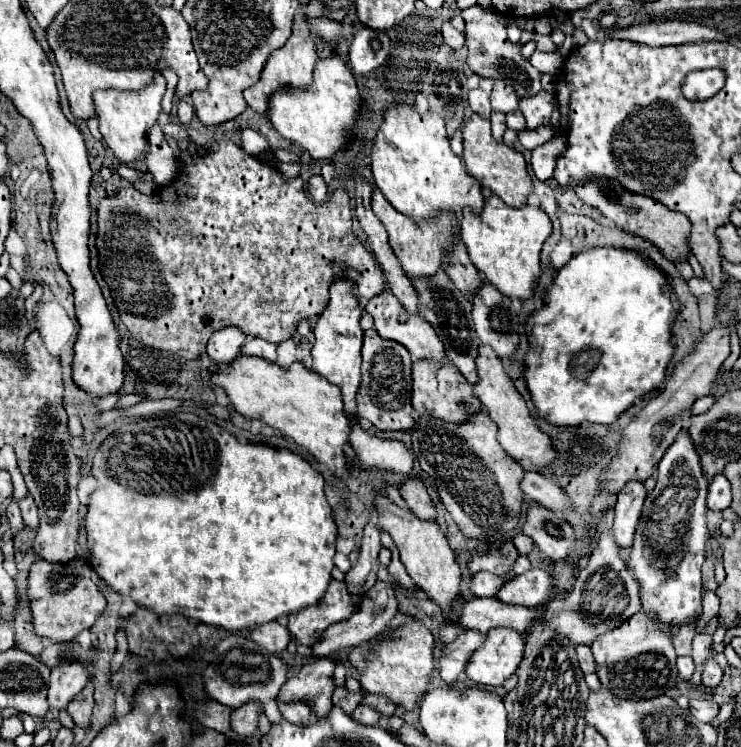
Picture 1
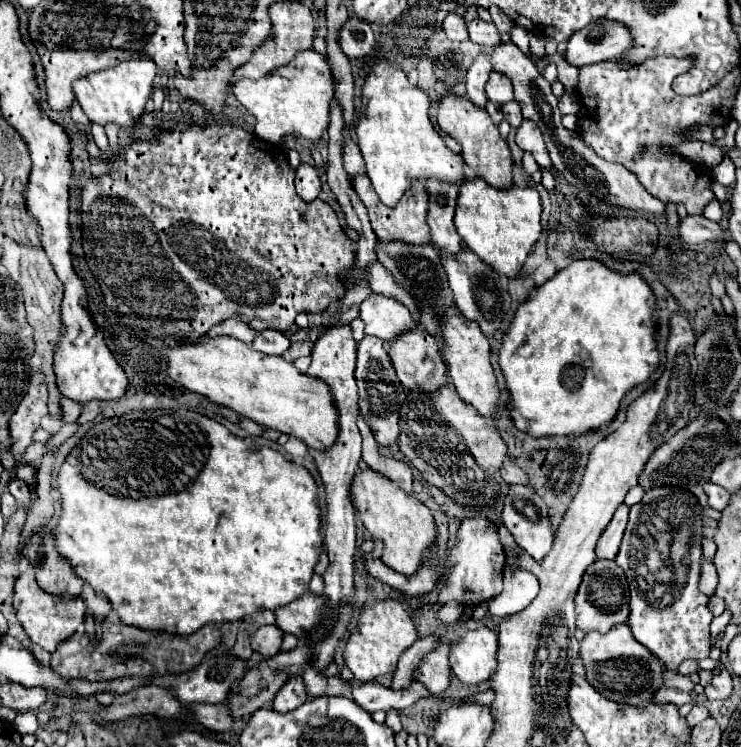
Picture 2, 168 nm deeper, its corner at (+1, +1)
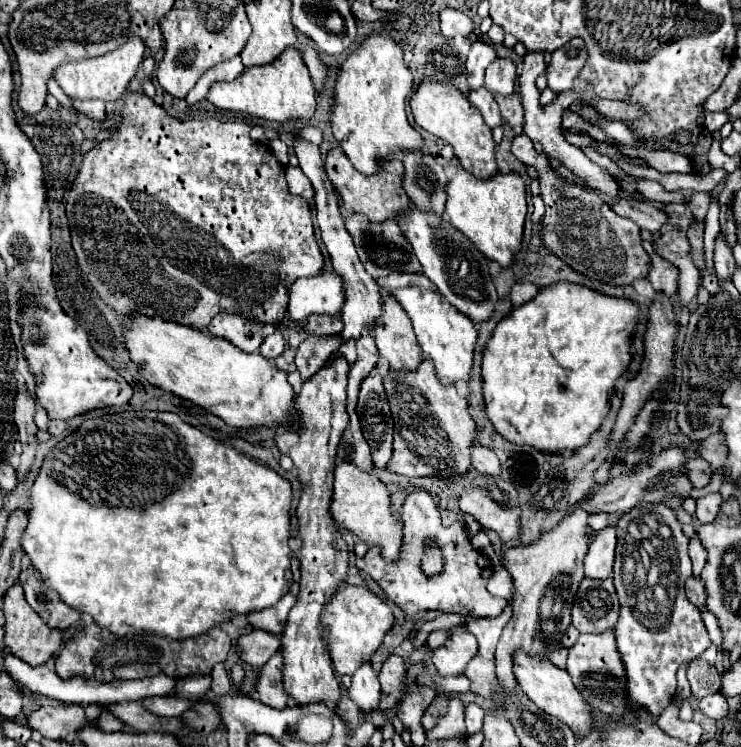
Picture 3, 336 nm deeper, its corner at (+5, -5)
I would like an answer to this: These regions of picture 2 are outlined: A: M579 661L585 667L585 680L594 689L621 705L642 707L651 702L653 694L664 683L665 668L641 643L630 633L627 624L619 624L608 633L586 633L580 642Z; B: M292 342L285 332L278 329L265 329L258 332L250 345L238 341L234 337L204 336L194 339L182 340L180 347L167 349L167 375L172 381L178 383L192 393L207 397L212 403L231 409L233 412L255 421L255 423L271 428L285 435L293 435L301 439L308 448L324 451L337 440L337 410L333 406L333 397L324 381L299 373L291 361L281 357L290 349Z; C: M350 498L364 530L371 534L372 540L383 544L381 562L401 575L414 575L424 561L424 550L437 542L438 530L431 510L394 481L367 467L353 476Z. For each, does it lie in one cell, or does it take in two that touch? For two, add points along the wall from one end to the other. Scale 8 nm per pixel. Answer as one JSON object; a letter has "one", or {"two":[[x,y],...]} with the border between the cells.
{"A":"one","B":{"two":[[249,346],[262,353],[278,354],[280,356]]},"C":"one"}

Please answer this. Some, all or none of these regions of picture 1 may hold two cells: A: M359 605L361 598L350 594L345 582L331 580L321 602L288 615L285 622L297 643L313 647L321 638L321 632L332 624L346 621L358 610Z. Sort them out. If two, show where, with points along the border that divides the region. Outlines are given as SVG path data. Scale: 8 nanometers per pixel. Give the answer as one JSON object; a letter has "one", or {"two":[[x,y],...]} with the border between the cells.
{"A":"one"}

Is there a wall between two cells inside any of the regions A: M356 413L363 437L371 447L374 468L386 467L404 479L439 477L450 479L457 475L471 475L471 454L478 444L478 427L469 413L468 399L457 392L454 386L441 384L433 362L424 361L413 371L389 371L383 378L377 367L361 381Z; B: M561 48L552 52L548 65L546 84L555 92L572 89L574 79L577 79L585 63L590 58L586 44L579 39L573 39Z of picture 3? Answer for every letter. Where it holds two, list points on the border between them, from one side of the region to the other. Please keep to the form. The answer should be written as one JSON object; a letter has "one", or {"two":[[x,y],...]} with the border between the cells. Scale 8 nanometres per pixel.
{"A":{"two":[[384,378],[382,383],[393,419],[392,451],[386,466]]},"B":"one"}

